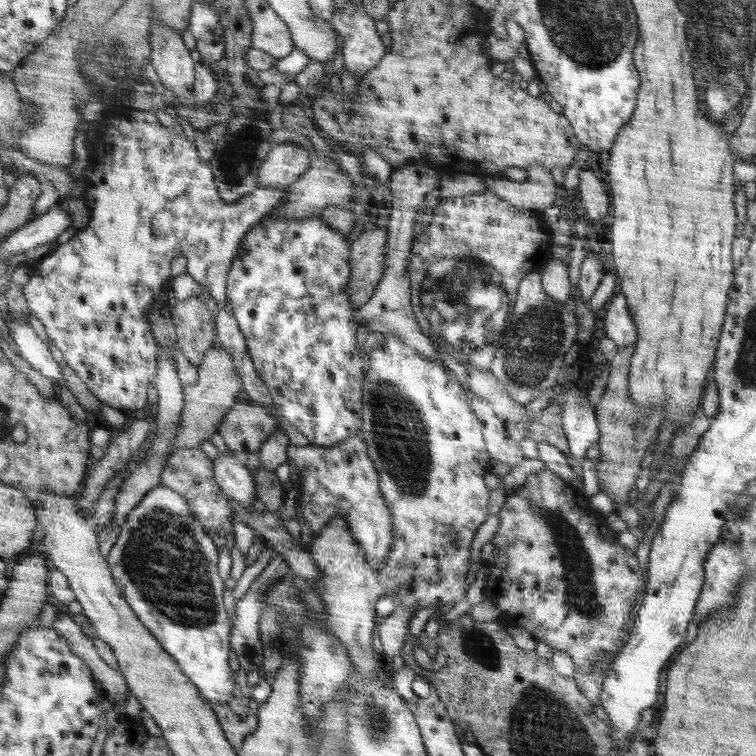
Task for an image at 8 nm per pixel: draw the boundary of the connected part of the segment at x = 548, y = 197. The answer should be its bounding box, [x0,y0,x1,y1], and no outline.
[485,166,558,211]

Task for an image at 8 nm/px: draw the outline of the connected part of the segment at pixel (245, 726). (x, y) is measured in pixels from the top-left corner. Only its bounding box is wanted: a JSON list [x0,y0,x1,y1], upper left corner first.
[211,703,258,749]

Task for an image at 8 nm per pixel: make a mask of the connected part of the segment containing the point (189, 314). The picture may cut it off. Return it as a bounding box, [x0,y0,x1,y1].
[171,297,214,366]

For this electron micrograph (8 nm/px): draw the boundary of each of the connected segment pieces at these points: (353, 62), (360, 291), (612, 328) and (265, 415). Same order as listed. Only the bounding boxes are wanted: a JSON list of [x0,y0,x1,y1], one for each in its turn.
[[330,1,387,80],[345,226,388,308],[604,291,637,349],[217,400,278,457]]

